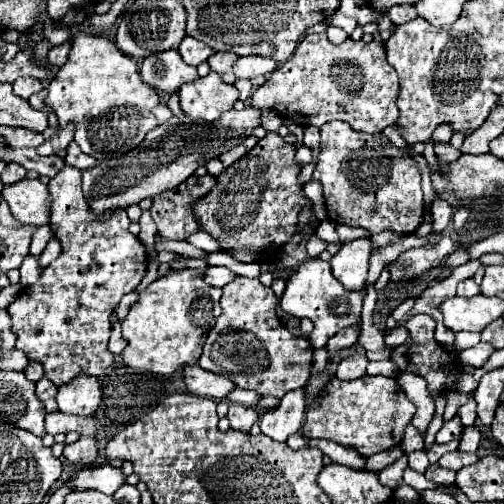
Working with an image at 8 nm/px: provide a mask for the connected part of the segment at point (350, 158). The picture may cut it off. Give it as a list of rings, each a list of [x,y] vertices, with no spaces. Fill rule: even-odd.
[[[328,122],[320,128],[320,150],[314,166],[314,180],[322,184],[326,202],[326,214],[336,224],[368,228],[372,234],[382,230],[396,230],[412,234],[424,220],[424,196],[422,196],[422,172],[416,160],[400,148],[394,148],[382,134],[362,134],[352,130],[346,122]]]

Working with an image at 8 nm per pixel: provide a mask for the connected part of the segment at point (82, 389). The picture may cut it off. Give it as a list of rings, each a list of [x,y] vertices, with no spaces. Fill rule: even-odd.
[[[76,376],[70,384],[58,388],[56,402],[66,414],[94,414],[102,398],[100,382],[94,376]]]

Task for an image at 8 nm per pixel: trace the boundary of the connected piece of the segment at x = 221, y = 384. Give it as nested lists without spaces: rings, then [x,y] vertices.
[[[198,364],[184,368],[184,382],[190,394],[196,396],[210,396],[212,400],[224,400],[224,396],[234,388],[228,378],[218,376],[214,372],[206,372]]]

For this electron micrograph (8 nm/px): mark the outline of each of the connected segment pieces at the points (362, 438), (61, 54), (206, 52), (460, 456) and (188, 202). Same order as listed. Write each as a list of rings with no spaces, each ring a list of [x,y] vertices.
[[[362,376],[356,380],[334,378],[330,382],[330,390],[318,400],[318,404],[310,406],[304,426],[302,426],[302,432],[306,438],[326,438],[336,444],[354,448],[364,458],[368,458],[376,452],[384,452],[384,450],[398,446],[402,440],[402,434],[404,434],[404,426],[412,420],[414,412],[416,412],[414,404],[406,398],[406,394],[402,392],[402,388],[398,386],[398,382],[394,378],[386,378],[386,376]]]
[[[64,42],[60,46],[52,46],[50,52],[48,52],[48,62],[52,66],[56,66],[56,68],[62,66],[66,62],[66,58],[68,58],[68,52],[70,52],[70,42]]]
[[[186,36],[176,50],[178,50],[178,54],[182,56],[182,60],[184,60],[186,64],[190,64],[190,66],[198,66],[198,64],[204,62],[208,56],[214,54],[212,48],[208,48],[206,44],[202,44],[200,40],[194,40],[194,38],[190,38],[190,36]]]
[[[454,450],[454,452],[448,452],[448,454],[444,454],[440,460],[438,460],[438,464],[442,466],[442,468],[450,468],[450,470],[460,470],[462,466],[468,466],[468,464],[474,464],[478,460],[478,456],[476,454],[470,454],[470,452],[462,452],[462,450]]]
[[[190,176],[174,188],[168,196],[156,196],[152,200],[152,220],[158,226],[158,234],[168,240],[186,240],[194,232],[198,232],[198,224],[194,218],[194,202],[202,200],[216,184],[216,178],[206,176]]]

